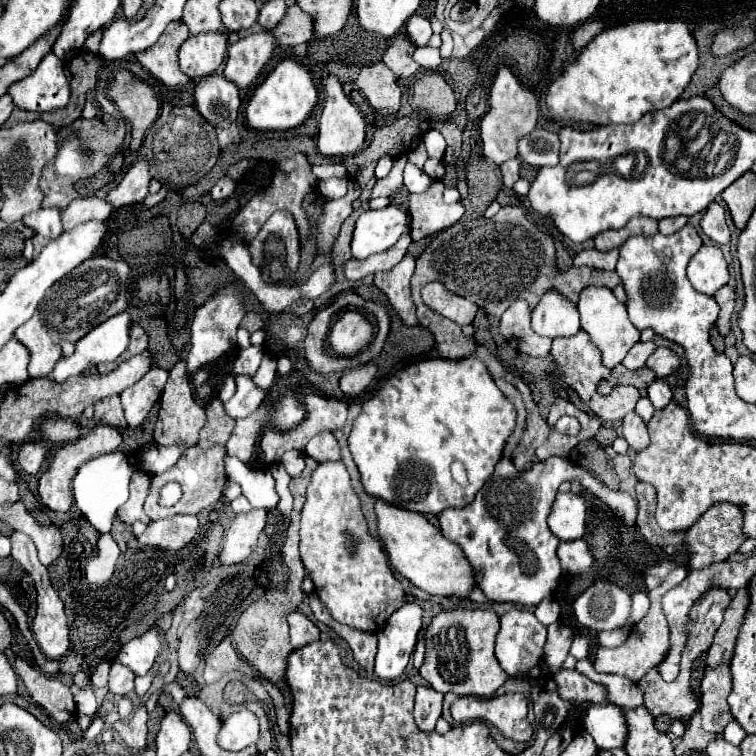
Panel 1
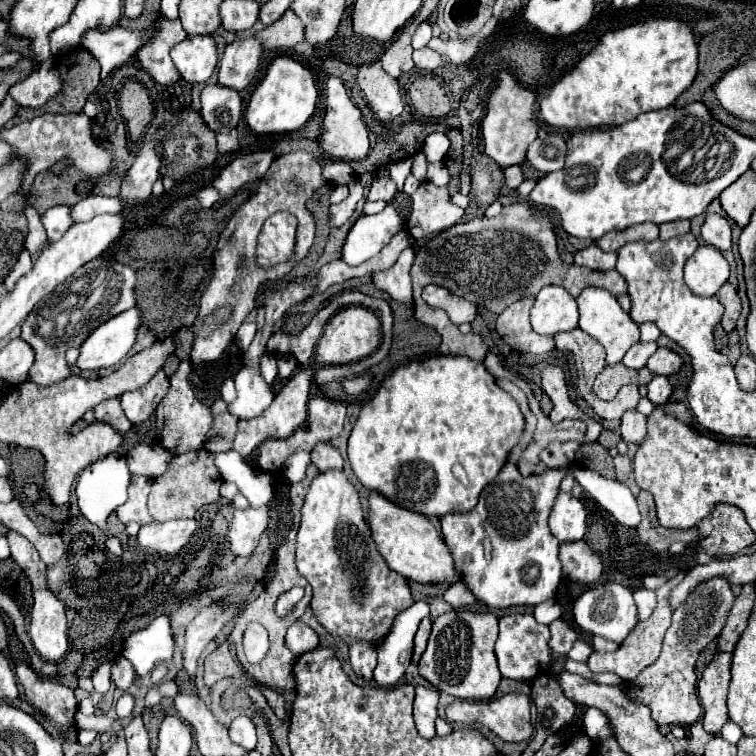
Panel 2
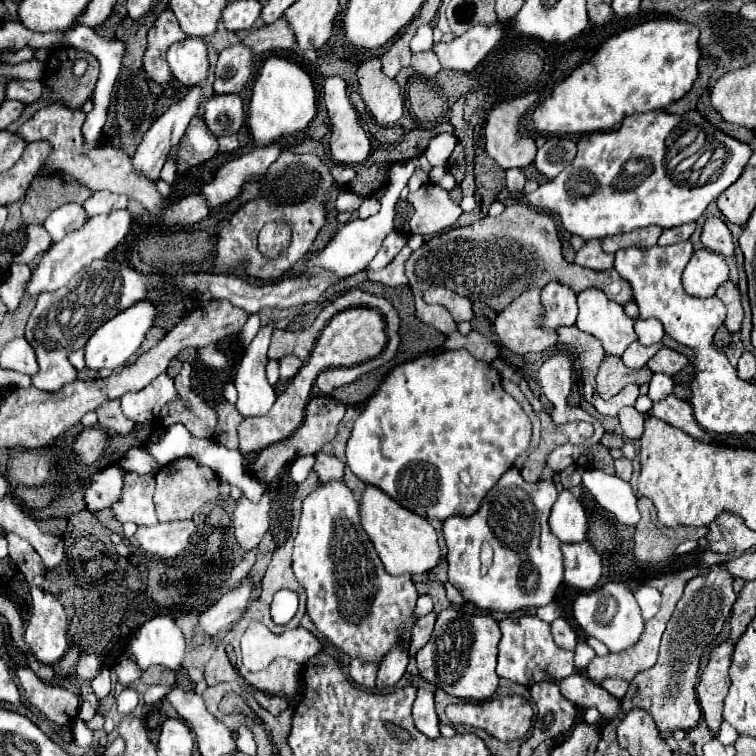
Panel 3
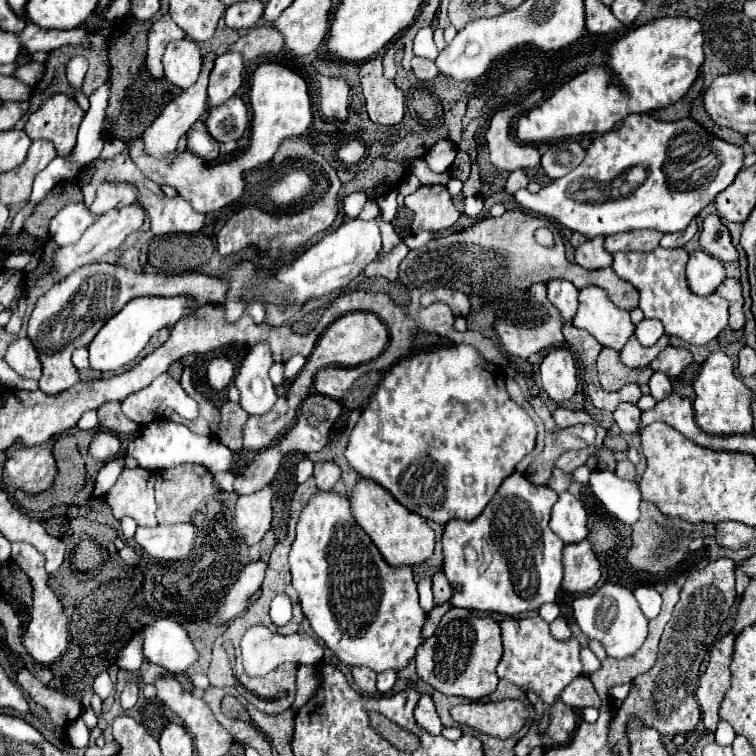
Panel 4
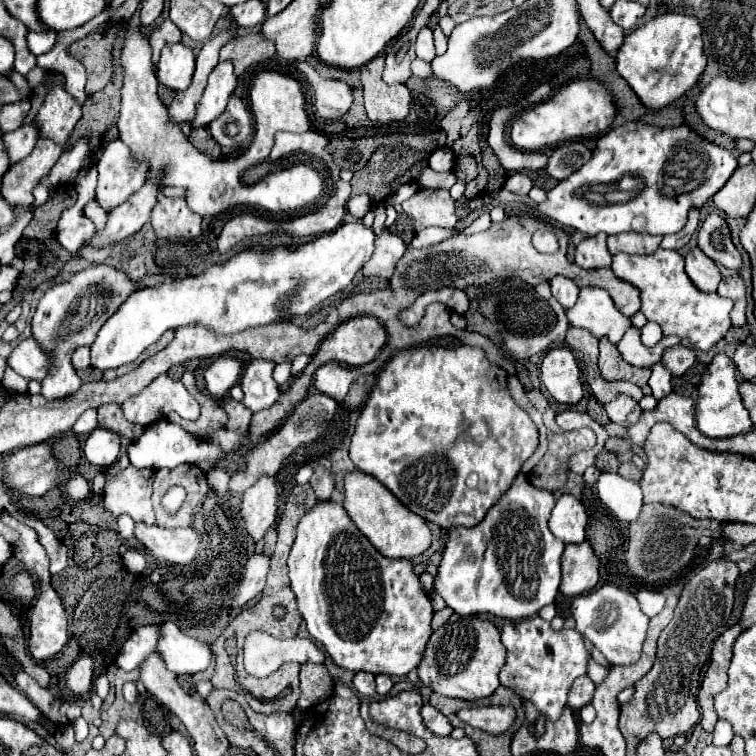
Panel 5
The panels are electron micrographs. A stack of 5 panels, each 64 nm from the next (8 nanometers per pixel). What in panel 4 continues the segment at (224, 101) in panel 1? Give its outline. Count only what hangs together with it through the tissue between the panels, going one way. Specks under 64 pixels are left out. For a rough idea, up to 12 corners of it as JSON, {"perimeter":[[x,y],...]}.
{"perimeter":[[242,98],[214,106],[206,128],[218,142],[238,140],[248,126]]}

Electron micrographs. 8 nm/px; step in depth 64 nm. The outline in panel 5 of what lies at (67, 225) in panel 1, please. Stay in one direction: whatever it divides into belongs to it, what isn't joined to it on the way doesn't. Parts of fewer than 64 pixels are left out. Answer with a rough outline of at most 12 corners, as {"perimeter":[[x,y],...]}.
{"perimeter":[[112,140],[98,160],[96,202],[124,204],[146,182],[146,164]]}

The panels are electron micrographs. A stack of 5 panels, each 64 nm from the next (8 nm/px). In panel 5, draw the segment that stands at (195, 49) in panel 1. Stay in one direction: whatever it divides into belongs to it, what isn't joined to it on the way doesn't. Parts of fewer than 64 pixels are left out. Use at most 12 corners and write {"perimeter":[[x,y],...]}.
{"perimeter":[[178,42],[162,50],[158,80],[186,90],[196,70],[196,54]]}

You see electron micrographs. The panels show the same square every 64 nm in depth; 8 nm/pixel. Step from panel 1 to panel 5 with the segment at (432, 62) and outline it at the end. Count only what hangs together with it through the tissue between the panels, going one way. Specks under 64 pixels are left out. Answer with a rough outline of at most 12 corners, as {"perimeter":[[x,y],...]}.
{"perimeter":[[412,60],[412,74],[418,78],[430,78],[430,62]]}

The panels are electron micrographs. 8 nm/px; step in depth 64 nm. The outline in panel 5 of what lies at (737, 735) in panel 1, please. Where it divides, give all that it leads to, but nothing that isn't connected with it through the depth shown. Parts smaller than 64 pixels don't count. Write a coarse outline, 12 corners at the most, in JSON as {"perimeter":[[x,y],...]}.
{"perimeter":[[718,720],[714,744],[728,746],[734,736],[732,726]]}

